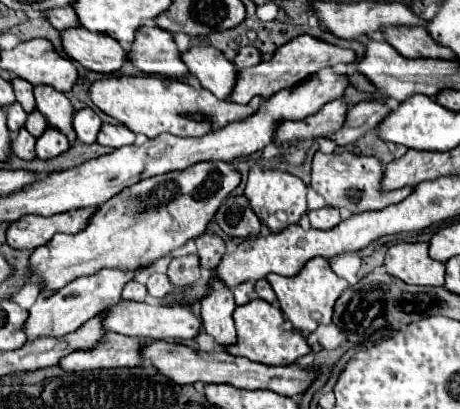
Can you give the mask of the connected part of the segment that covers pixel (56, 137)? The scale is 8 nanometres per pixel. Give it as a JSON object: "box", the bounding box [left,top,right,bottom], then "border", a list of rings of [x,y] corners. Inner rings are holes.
{"box":[36,129,68,159],"border":[[[46,129],[46,133],[36,141],[36,153],[40,159],[52,159],[68,151],[68,139],[56,129]]]}

